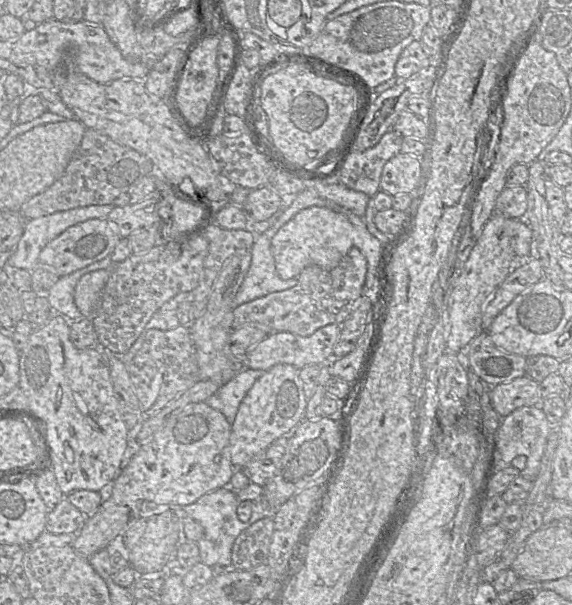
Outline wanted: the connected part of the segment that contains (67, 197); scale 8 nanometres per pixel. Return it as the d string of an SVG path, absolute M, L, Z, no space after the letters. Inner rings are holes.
M86 128L82 141L64 173L45 191L24 202L19 213L26 219L34 219L77 207L110 204L120 194L128 192L143 177L153 173L155 166L148 157L114 142L106 135Z

